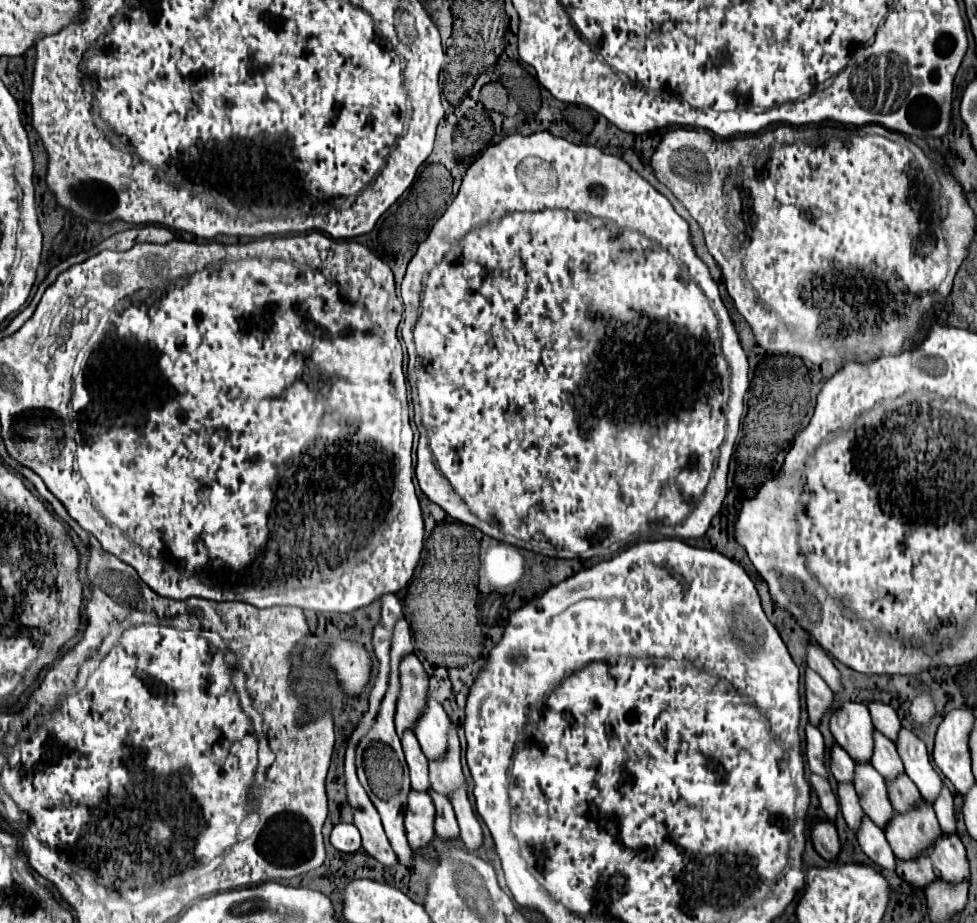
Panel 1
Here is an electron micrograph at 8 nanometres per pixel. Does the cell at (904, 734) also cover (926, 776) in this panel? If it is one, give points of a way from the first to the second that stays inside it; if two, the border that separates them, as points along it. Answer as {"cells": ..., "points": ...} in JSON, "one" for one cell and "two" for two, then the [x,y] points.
{"cells":"one","points":[[905,756],[922,777]]}

